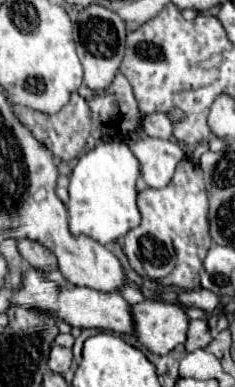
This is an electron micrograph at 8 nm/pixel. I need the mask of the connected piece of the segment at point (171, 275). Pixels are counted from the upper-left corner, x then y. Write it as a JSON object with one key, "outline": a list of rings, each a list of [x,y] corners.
{"outline":[[[181,160],[177,164],[177,170],[171,178],[171,184],[167,188],[143,188],[137,194],[137,206],[141,212],[141,224],[137,228],[131,228],[125,234],[125,246],[123,252],[131,264],[131,268],[139,274],[145,274],[147,278],[155,280],[161,286],[175,286],[179,290],[195,290],[199,288],[199,270],[203,266],[203,258],[209,252],[211,236],[207,226],[207,188],[203,182],[203,172],[197,162],[193,160]]]}

